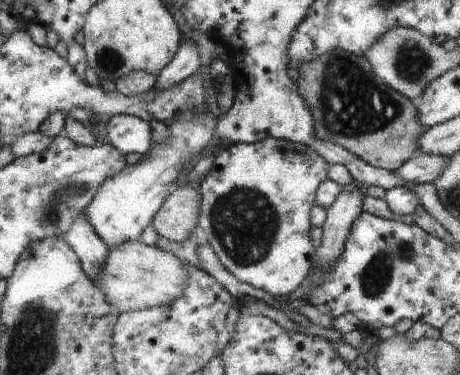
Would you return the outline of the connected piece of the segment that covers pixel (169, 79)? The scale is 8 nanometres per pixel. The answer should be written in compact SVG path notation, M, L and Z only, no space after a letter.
M186 41L181 45L180 52L176 53L175 59L167 65L163 72L159 73L154 87L157 87L157 89L169 89L169 87L181 85L203 63L203 61L199 61L197 53L199 53L197 43Z

